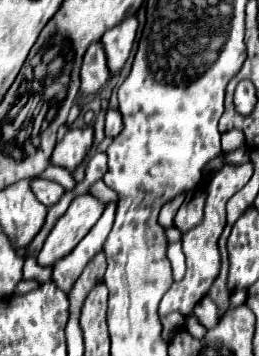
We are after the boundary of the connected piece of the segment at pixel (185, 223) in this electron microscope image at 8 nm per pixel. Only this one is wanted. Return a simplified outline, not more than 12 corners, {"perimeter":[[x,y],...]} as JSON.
{"perimeter":[[188,192],[174,216],[174,226],[184,234],[202,222],[204,194]]}

